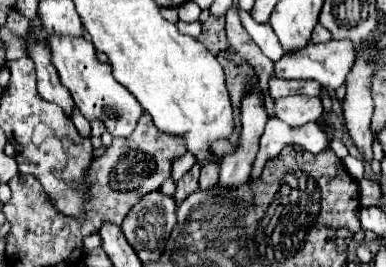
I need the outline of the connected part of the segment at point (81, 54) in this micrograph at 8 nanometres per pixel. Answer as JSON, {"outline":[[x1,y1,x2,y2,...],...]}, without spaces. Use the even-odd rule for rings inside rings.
{"outline":[[48,36,46,42,50,48,52,64,60,76,60,82,70,90,82,116,88,122,100,120,112,136,126,138,134,130,138,118,142,116,142,108,136,102,136,98,122,84,114,80,112,66,98,62,94,44,82,36,78,38,76,36]]}

